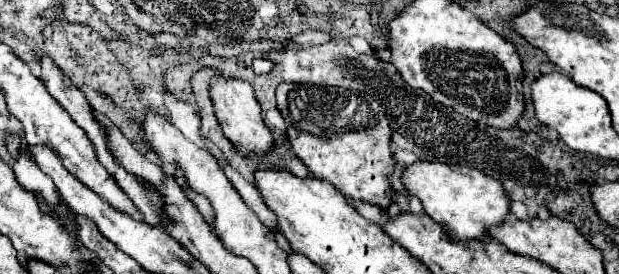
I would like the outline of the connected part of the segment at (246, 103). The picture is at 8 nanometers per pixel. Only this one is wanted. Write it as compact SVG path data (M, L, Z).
M215 75L211 79L211 89L209 89L209 97L213 101L213 109L215 109L215 117L225 133L227 139L231 139L237 149L243 155L255 153L255 155L265 155L271 151L273 147L273 135L271 131L265 127L263 117L261 117L261 107L255 99L253 87L247 81L241 79L233 79L233 77L225 77L225 75Z

